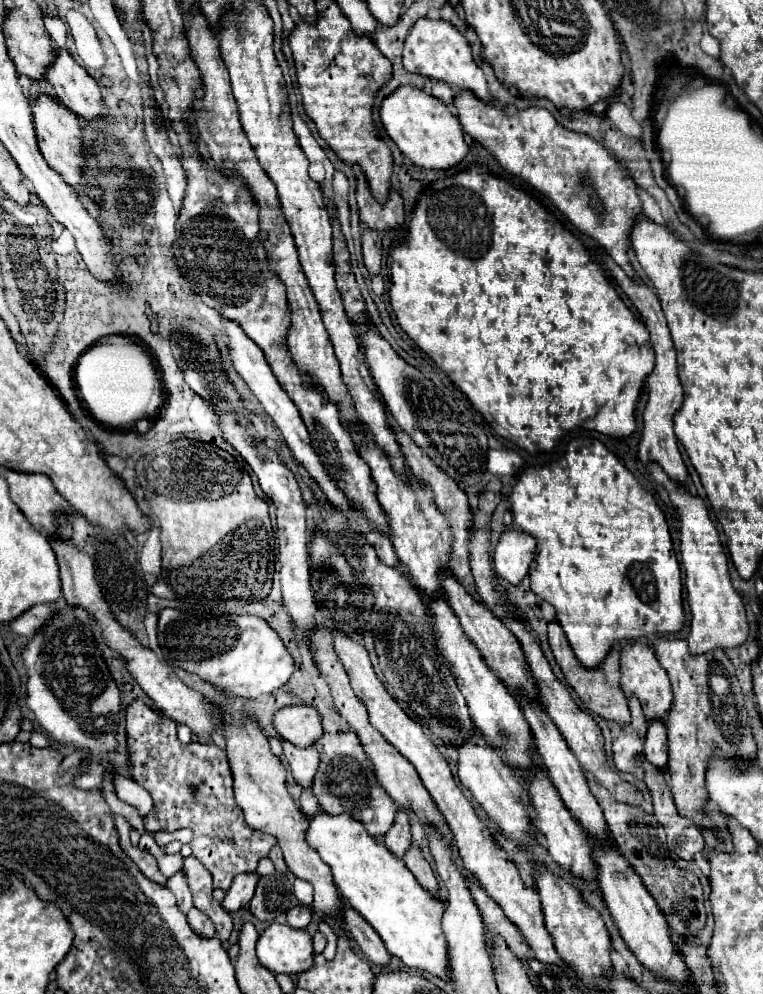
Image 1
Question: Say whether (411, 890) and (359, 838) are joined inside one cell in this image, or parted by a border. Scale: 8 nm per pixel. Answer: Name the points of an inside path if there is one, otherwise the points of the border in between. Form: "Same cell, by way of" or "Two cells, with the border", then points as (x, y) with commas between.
Same cell, by way of (382, 870)

